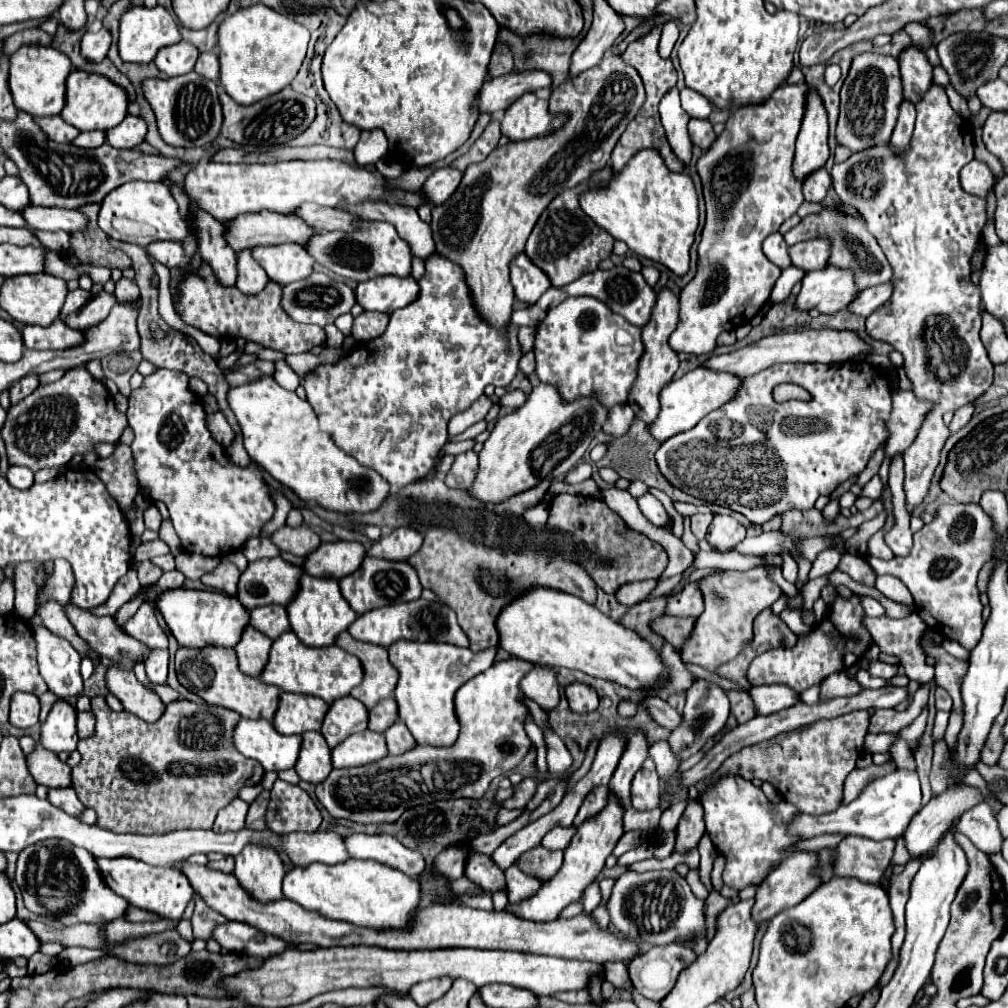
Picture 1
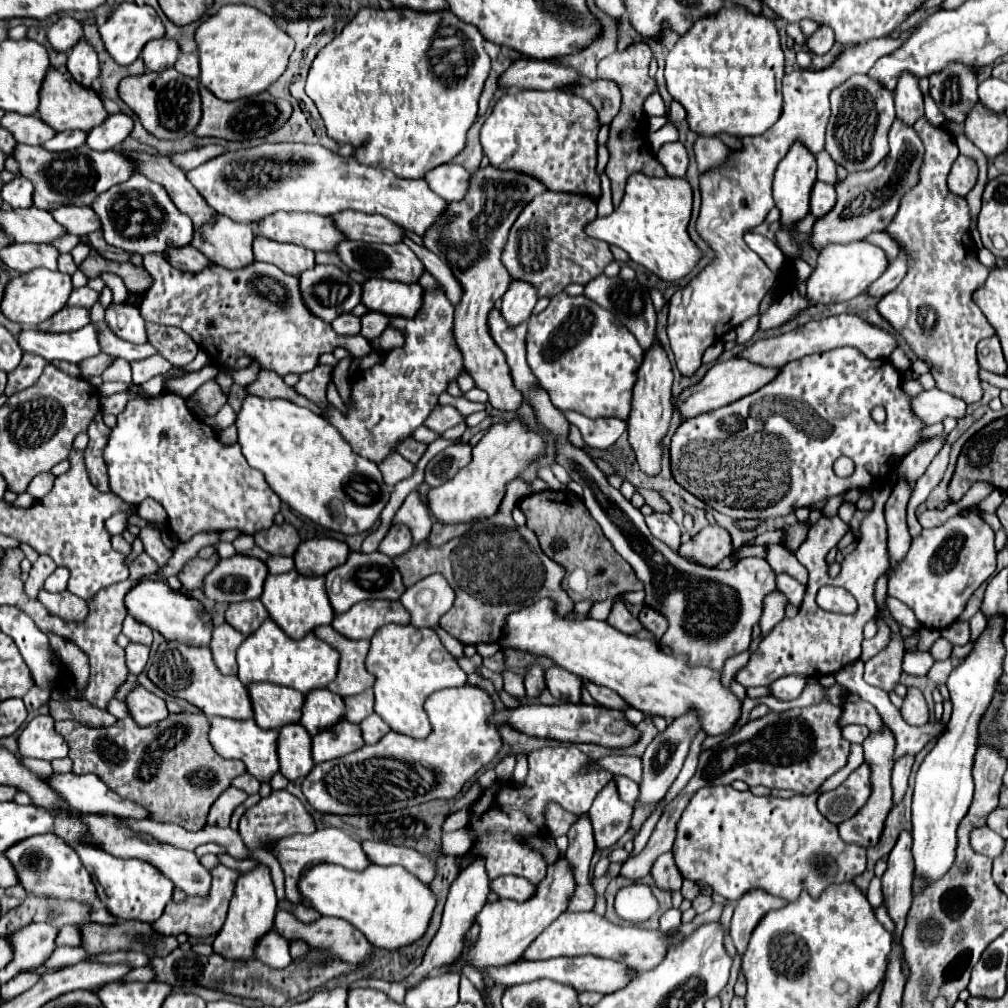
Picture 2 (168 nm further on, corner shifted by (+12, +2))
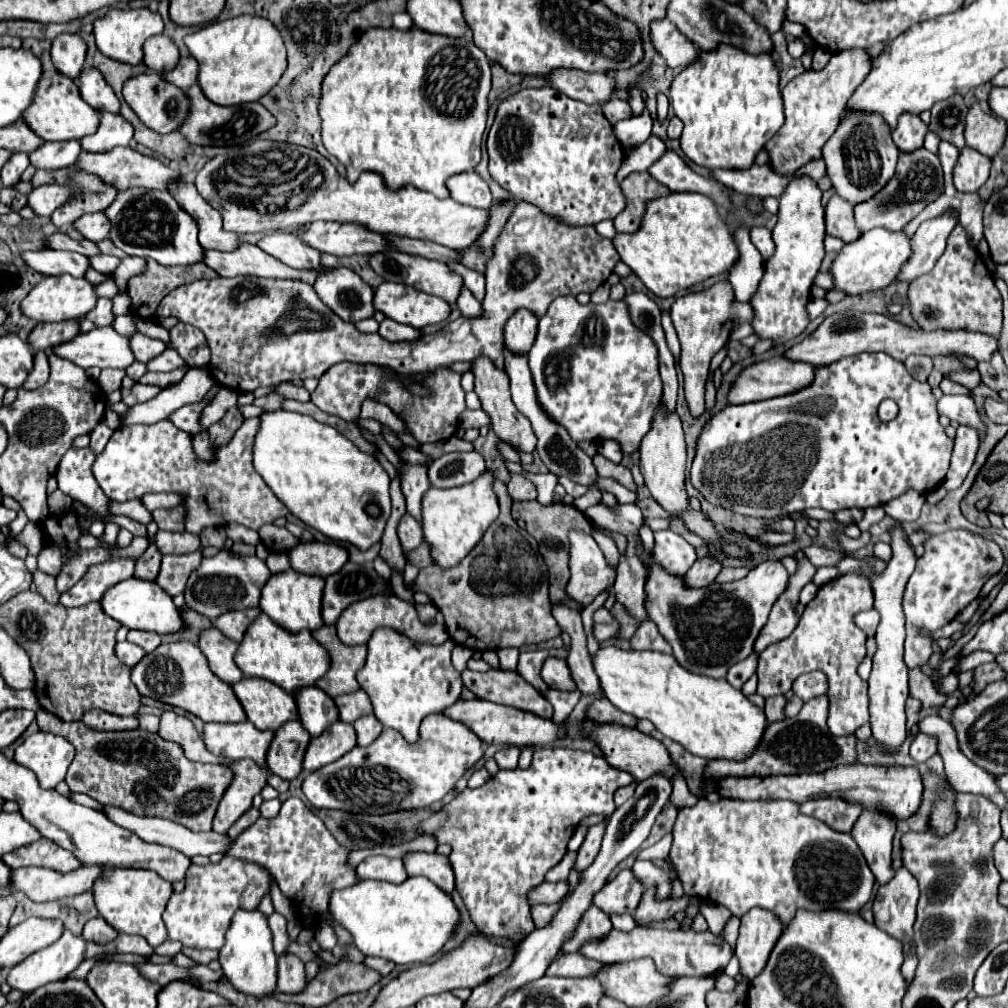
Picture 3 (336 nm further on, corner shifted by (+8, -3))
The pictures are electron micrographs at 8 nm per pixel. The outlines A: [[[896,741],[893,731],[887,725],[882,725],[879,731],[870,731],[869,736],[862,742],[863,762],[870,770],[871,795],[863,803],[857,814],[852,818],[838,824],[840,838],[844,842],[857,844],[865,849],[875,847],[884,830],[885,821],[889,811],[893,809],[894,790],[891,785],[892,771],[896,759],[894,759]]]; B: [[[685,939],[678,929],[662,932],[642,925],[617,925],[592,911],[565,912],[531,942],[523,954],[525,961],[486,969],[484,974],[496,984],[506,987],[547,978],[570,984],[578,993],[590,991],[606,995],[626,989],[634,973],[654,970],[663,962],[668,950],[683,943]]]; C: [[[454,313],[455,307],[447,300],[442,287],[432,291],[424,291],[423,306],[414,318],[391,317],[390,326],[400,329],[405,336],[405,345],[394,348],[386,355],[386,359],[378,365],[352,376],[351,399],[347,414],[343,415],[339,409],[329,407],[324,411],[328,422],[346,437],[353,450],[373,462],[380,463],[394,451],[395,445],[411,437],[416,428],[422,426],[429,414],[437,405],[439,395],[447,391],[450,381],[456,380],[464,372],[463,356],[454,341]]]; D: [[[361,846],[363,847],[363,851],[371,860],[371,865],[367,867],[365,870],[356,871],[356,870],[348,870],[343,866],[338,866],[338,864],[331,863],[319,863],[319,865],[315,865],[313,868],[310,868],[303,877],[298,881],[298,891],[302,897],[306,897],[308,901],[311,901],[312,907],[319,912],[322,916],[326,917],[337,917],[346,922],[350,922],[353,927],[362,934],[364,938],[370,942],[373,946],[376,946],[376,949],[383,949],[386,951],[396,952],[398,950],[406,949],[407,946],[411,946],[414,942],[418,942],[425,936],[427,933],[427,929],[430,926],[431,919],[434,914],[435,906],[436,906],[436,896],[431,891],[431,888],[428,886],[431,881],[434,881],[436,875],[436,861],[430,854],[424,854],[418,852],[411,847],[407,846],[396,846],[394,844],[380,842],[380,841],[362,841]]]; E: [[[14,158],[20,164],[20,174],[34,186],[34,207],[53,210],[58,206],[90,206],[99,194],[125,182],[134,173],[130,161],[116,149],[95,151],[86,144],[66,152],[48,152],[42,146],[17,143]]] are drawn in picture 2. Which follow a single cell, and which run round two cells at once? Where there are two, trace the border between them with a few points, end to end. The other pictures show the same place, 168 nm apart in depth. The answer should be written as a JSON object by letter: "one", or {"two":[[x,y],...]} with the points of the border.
{"A":"one","B":{"two":[[525,960],[591,953],[623,961],[633,973]]},"C":"one","D":{"two":[[372,863],[400,865],[428,884]]},"E":"one"}

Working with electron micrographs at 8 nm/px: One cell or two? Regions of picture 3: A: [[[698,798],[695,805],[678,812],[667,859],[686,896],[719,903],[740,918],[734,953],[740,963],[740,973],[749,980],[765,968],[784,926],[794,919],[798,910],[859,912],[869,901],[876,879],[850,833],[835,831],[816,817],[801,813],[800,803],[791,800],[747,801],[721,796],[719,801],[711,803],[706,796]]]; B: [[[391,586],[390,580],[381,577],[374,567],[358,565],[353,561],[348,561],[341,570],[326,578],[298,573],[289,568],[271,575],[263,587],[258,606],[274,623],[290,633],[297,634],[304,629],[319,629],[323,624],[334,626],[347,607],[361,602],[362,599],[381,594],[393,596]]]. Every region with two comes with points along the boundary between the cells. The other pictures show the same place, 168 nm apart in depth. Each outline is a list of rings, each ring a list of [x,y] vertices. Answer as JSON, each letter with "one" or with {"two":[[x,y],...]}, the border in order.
{"A":{"two":[[740,918],[750,908],[761,906],[769,910],[783,926]]},"B":{"two":[[325,578],[321,596],[322,619],[324,623]]}}

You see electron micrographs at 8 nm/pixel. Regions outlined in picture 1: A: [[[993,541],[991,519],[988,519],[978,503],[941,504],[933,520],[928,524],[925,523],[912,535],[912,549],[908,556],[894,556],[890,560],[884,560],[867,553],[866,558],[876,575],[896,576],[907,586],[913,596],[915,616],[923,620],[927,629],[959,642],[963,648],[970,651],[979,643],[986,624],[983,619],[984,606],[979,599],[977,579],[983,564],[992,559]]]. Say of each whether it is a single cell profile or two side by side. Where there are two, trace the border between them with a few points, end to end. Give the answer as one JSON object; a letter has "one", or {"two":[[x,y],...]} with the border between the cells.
{"A":"one"}

